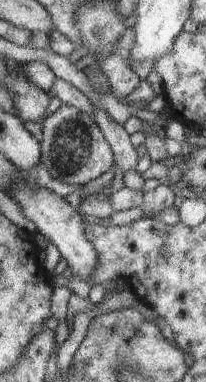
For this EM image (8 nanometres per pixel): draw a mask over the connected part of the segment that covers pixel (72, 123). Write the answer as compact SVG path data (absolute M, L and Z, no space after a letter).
M66 104L43 122L42 162L48 172L67 184L86 187L115 166L116 158L103 129L88 112Z

